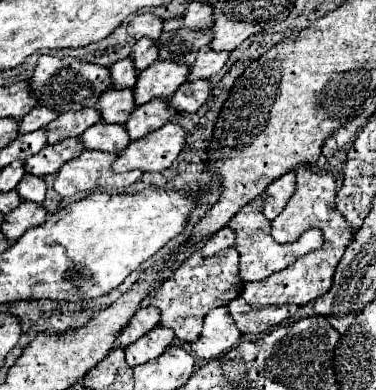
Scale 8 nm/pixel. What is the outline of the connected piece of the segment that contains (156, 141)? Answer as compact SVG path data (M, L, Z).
M168 122L148 136L130 142L130 146L120 152L112 168L116 172L128 172L136 168L144 172L160 172L170 168L170 164L182 152L184 144L186 132L178 124Z

